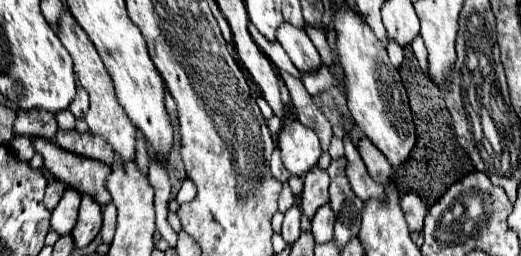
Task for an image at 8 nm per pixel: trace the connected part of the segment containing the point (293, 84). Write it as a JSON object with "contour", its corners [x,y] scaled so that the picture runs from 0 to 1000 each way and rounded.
{"contour":[[[539,281],[539,289],[543,289],[543,313],[547,313],[547,328],[551,328],[555,359],[559,359],[559,398],[562,398],[562,414],[566,414],[570,461],[574,461],[585,492],[593,492],[597,508],[605,508],[605,516],[612,523],[616,578],[620,578],[620,594],[628,594],[631,547],[635,547],[635,531],[639,531],[639,508],[635,508],[631,469],[628,469],[628,461],[620,453],[620,438],[601,406],[593,359],[585,352],[585,336],[582,336],[570,305],[562,305],[562,297],[551,289],[551,281]]]}

